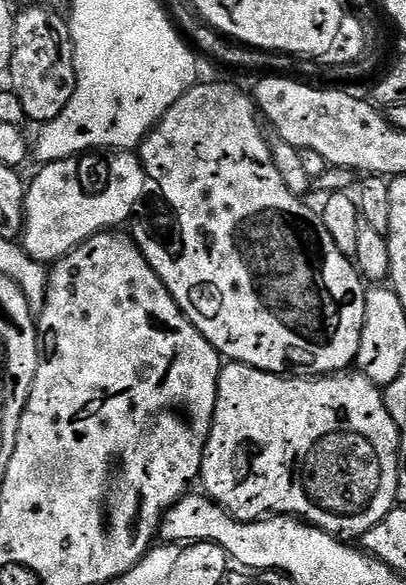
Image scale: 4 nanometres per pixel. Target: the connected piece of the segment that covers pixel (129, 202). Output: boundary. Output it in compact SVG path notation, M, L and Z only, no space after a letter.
M95 150L79 158L65 158L37 167L38 175L29 179L26 188L26 222L22 225L20 245L34 261L43 264L58 262L80 243L104 230L122 228L135 217L138 205L146 194L148 179L142 159L134 150Z

